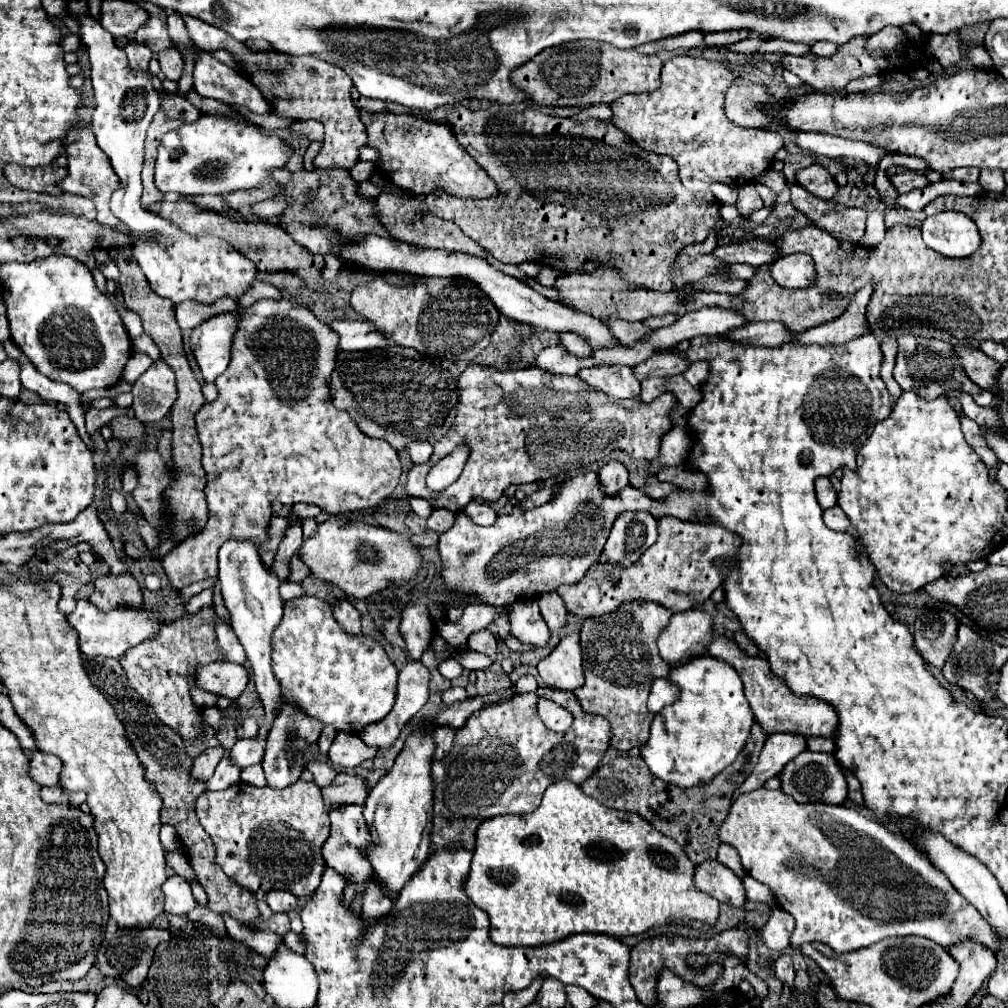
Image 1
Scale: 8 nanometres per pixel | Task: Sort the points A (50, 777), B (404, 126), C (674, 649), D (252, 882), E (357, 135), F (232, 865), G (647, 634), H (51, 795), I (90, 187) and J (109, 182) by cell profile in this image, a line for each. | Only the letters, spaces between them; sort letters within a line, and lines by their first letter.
A
B
C
D F
E
G
H
I J

